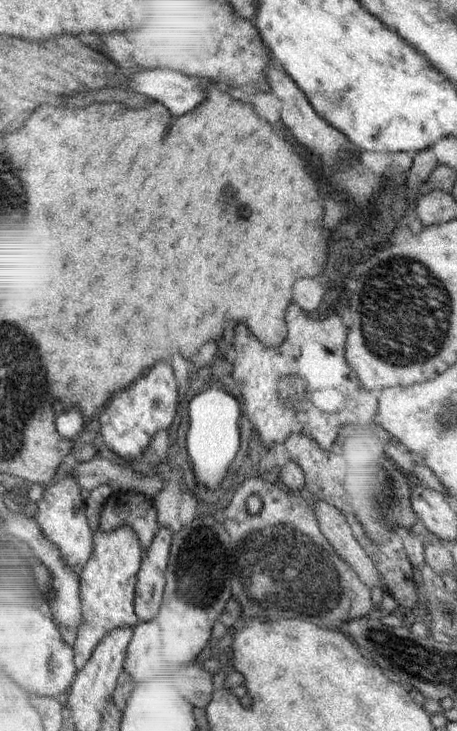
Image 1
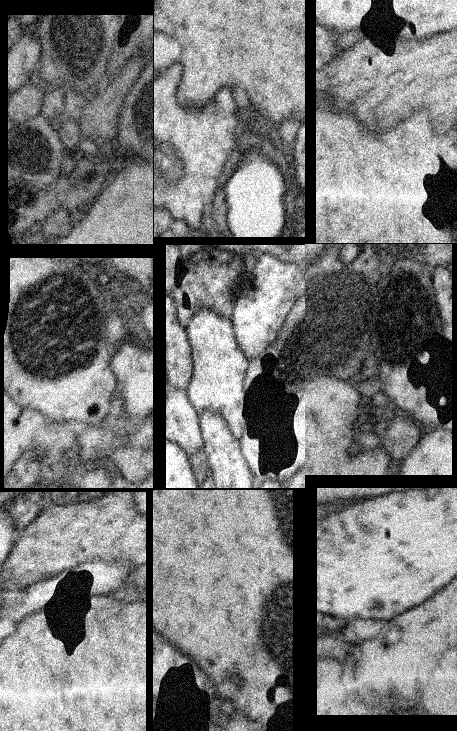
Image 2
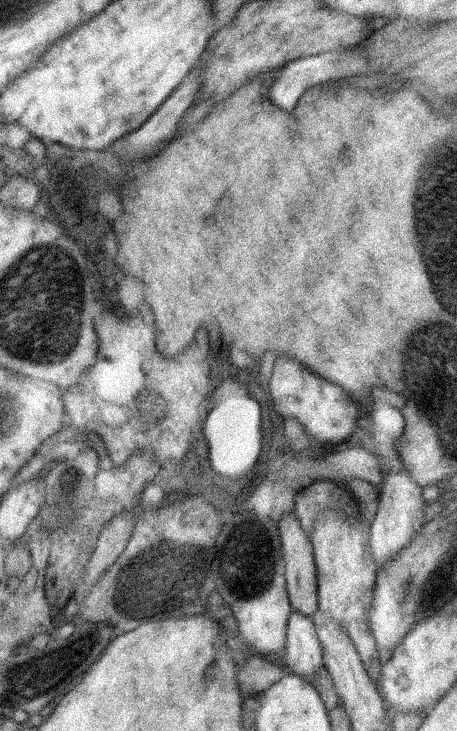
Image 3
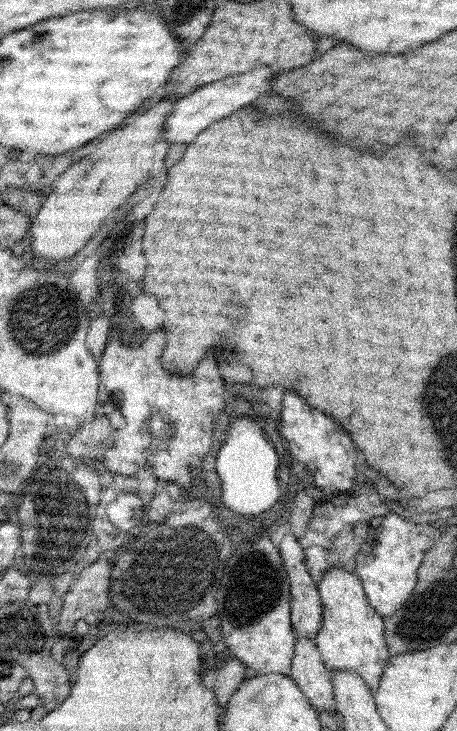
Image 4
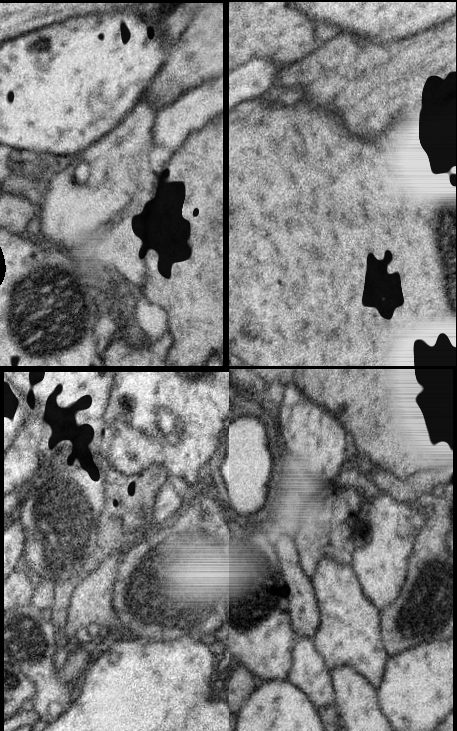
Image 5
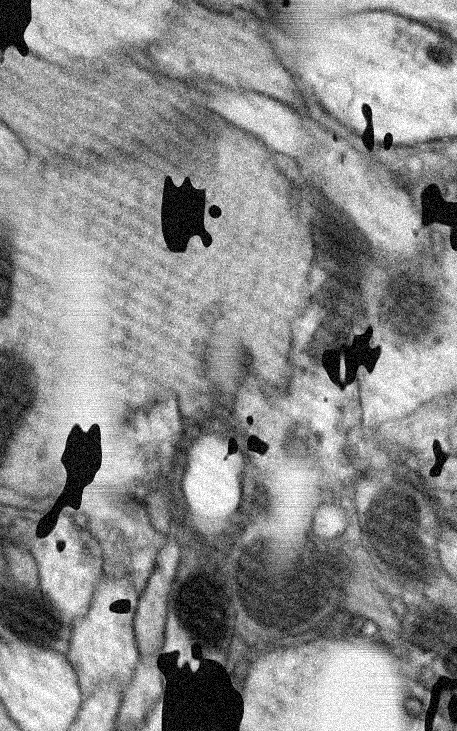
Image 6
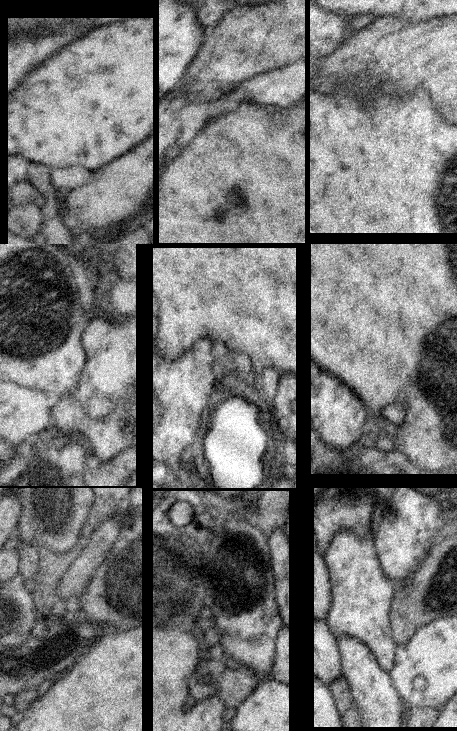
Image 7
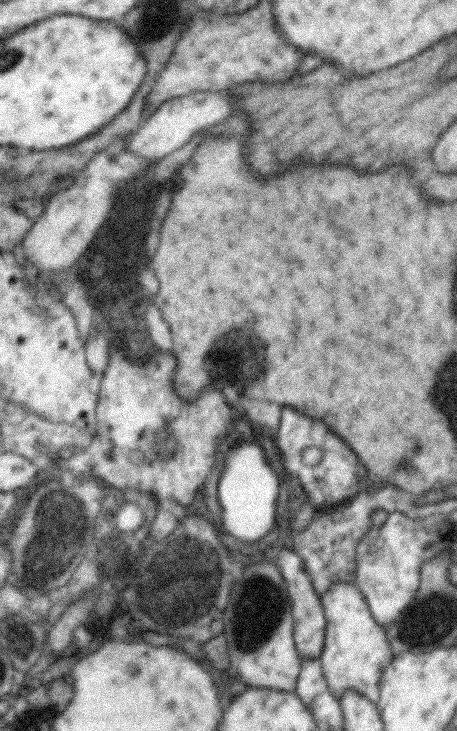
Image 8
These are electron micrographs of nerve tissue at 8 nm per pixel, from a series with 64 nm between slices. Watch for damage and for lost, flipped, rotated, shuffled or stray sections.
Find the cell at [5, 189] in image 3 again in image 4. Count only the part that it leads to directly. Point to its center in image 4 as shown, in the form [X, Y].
[8, 227]

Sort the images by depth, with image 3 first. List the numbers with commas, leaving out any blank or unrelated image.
3, 1, 7, 2, 5, 4, 6, 8

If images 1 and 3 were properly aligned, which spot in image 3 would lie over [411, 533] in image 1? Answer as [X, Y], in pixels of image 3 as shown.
[40, 540]

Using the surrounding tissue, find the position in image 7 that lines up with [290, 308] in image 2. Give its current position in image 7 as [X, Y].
[434, 542]

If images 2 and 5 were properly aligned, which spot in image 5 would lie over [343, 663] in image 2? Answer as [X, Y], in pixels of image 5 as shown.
[34, 197]

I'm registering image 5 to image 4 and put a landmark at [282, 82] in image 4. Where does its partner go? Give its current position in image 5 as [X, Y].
[277, 75]

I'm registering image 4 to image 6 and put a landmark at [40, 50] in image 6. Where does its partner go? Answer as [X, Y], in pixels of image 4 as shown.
[416, 43]

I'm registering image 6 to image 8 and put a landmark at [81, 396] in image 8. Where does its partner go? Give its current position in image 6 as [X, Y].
[377, 400]

